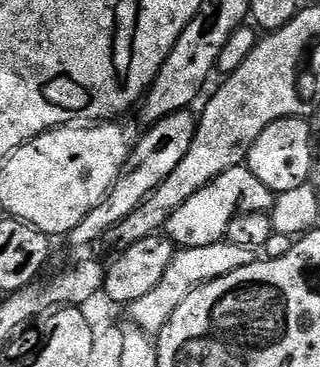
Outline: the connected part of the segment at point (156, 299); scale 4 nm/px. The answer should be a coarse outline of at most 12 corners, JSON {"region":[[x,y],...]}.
{"region":[[225,242],[175,251],[160,282],[128,305],[129,323],[161,332],[200,285],[248,266]]}

